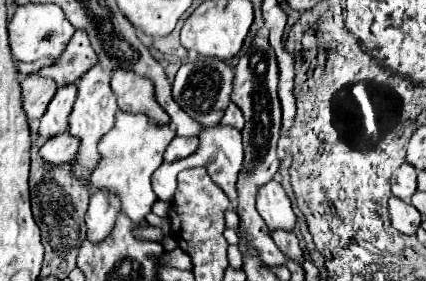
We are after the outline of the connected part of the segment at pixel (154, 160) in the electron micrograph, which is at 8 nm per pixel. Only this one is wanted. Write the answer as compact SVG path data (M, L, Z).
M117 111L113 129L99 141L101 161L89 175L91 189L103 189L109 193L113 191L121 203L119 213L127 215L133 223L139 225L151 211L151 205L157 201L157 195L151 189L151 175L163 163L163 153L173 137L175 131L171 131L171 127L157 127L139 113L127 115Z

